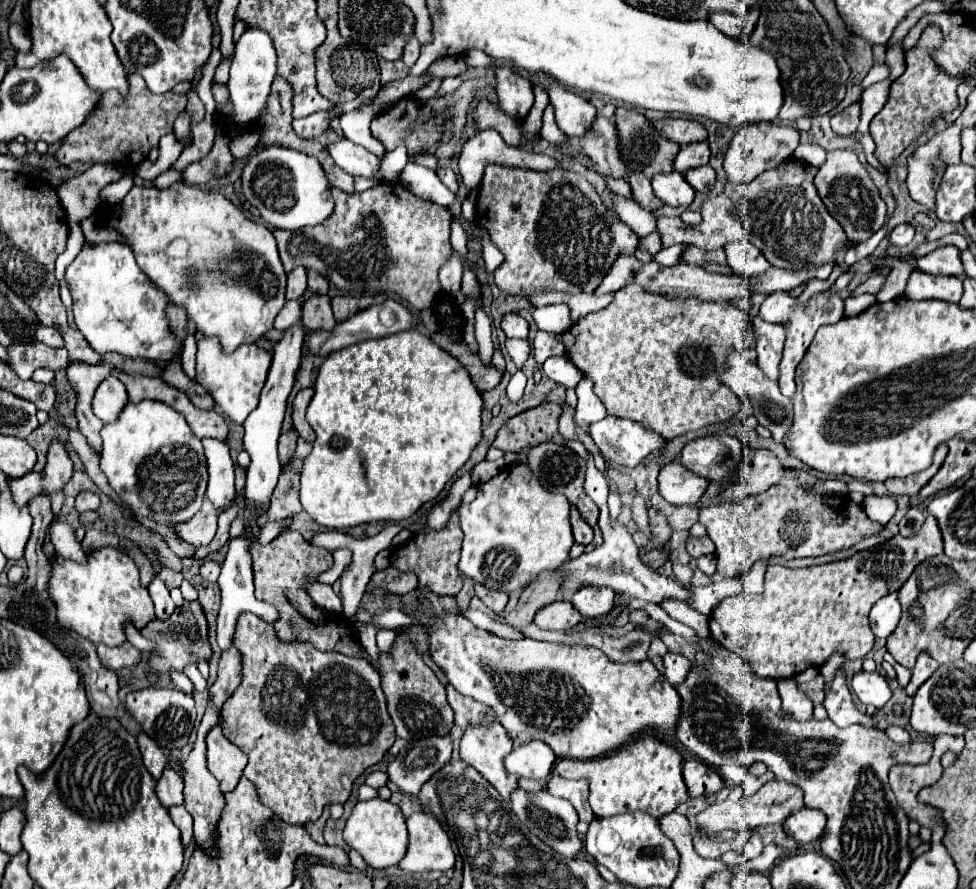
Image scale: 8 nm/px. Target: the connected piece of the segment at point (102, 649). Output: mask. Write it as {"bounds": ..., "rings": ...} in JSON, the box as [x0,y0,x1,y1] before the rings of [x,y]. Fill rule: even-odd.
{"bounds":[97,642,141,670],"rings":[[[129,642],[123,646],[117,646],[115,650],[107,650],[107,646],[97,646],[97,654],[99,654],[99,660],[113,670],[135,666],[141,659],[141,652]]]}

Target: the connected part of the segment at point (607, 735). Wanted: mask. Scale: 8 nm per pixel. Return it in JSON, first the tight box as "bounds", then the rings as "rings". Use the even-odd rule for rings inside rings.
{"bounds":[401,604,681,760],"rings":[[[407,604],[401,606],[401,610],[427,628],[429,654],[433,662],[443,670],[447,682],[451,682],[459,694],[471,696],[477,702],[493,708],[495,716],[499,718],[515,746],[521,746],[531,740],[541,740],[555,752],[557,758],[589,760],[615,750],[633,734],[645,728],[665,732],[675,730],[681,698],[677,690],[659,674],[659,670],[649,660],[621,664],[613,662],[597,648],[561,646],[551,642],[537,642],[531,638],[521,638],[517,642],[499,638],[471,624],[461,614],[453,612],[425,614],[413,610]]]}

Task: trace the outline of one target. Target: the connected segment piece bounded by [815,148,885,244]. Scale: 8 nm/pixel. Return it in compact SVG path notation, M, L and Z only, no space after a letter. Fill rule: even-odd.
M851 148L827 152L827 158L825 158L823 166L819 168L819 174L815 176L815 186L819 190L821 200L829 206L829 214L843 226L843 230L851 242L861 244L861 242L869 240L885 224L881 220L875 220L871 176Z

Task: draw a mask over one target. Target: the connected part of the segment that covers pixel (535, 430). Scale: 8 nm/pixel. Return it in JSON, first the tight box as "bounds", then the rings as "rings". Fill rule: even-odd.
{"bounds":[493,402,561,452],"rings":[[[553,402],[525,410],[501,426],[493,446],[503,452],[519,452],[541,442],[551,442],[557,436],[559,416],[561,406]]]}

